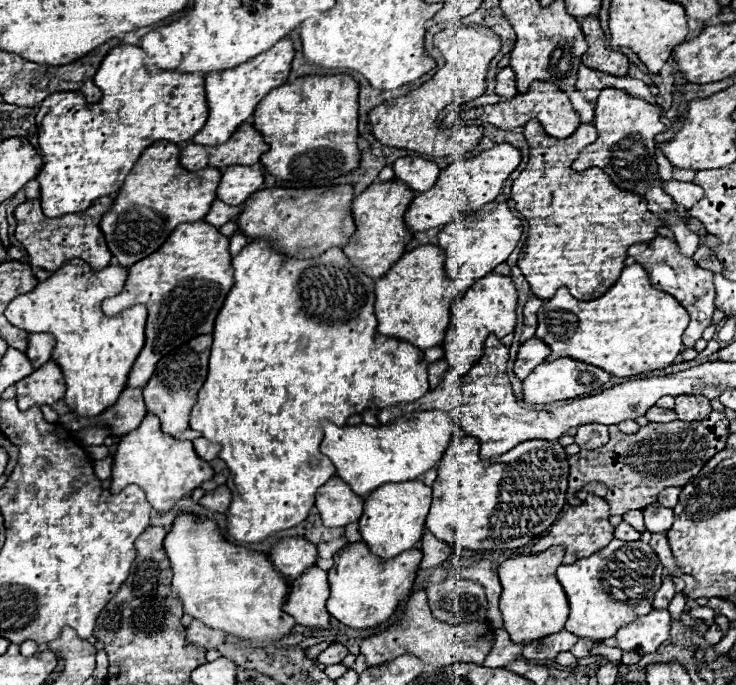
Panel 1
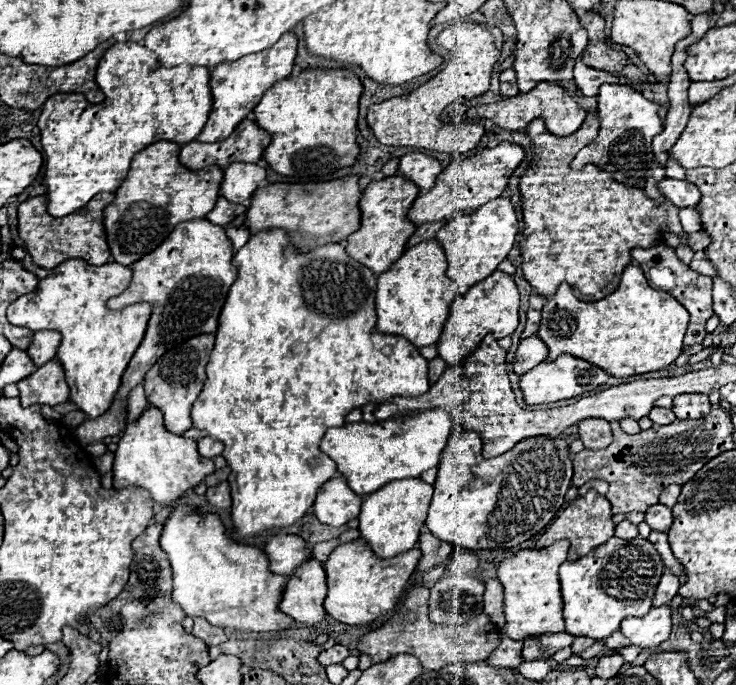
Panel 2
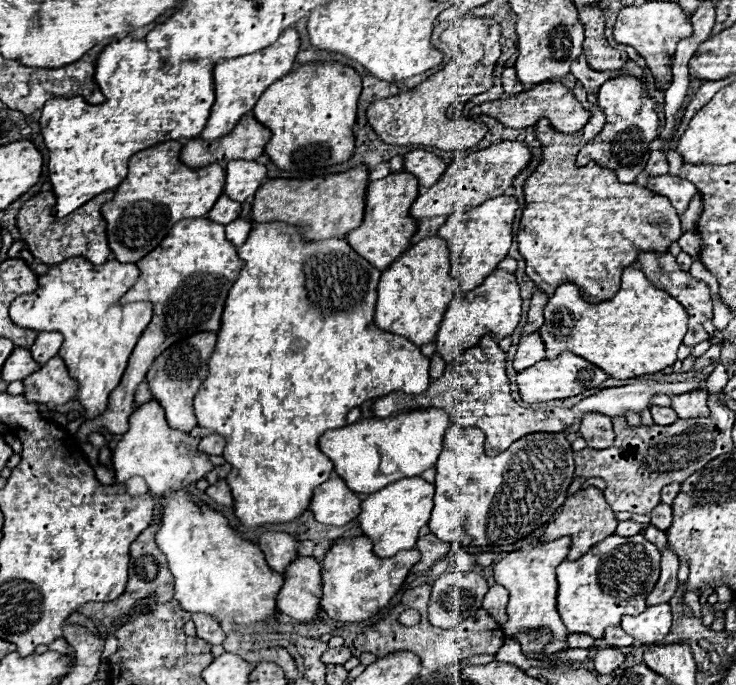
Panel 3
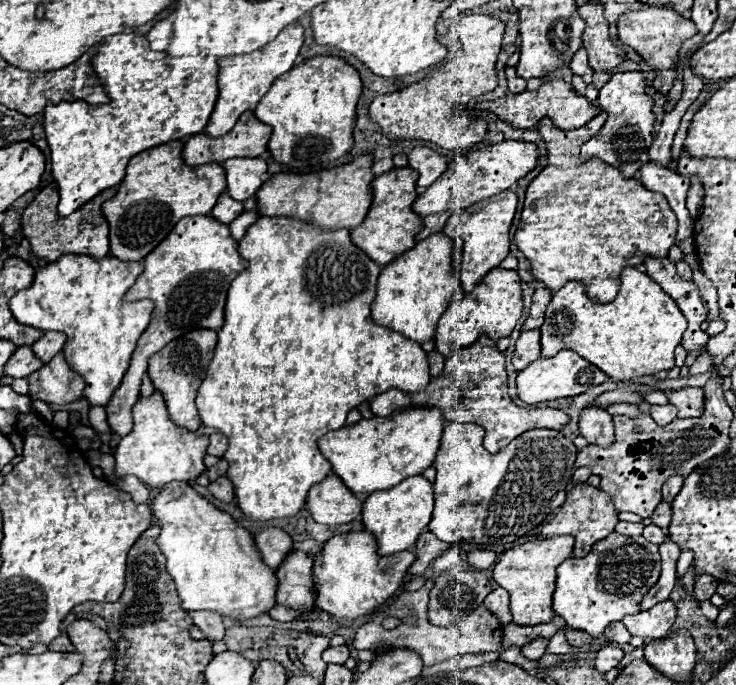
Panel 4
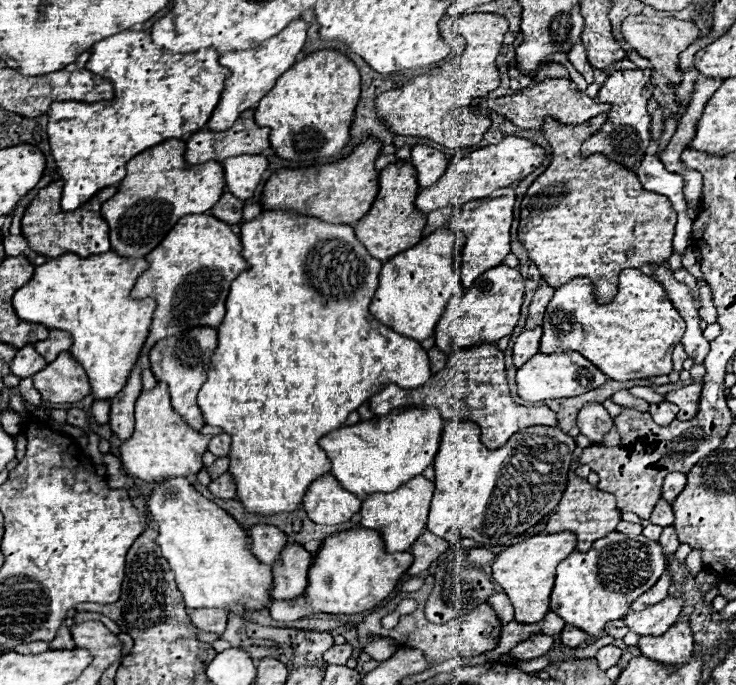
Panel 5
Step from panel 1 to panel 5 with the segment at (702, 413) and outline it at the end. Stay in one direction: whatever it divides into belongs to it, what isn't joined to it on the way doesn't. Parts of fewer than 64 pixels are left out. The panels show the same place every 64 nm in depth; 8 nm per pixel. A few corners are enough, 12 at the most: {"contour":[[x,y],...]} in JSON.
{"contour":[[702,384],[668,392],[666,402],[680,406],[678,420],[698,412]]}

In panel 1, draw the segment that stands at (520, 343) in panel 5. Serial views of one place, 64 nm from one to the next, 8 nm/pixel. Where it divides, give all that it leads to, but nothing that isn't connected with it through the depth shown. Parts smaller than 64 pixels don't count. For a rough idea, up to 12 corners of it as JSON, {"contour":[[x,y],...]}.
{"contour":[[538,338],[522,342],[514,374],[524,380],[550,354]]}

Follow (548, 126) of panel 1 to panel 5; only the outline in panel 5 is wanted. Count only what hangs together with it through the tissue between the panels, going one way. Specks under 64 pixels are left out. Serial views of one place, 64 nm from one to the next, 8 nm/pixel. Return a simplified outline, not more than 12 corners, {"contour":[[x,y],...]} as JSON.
{"contour":[[564,78],[483,101],[512,124],[578,124],[610,110]]}

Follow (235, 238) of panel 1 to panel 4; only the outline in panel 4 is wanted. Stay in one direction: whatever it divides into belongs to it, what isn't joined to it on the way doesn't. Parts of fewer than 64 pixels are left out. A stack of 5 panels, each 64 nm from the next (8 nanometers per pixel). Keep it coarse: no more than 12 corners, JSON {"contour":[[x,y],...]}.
{"contour":[[258,210],[242,212],[232,224],[230,234],[242,240],[246,228],[258,220]]}

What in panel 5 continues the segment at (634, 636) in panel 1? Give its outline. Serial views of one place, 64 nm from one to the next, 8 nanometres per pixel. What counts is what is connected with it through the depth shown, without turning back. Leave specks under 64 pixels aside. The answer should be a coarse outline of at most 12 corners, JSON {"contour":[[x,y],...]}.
{"contour":[[684,598],[662,602],[624,620],[636,634],[662,636],[678,620]]}

